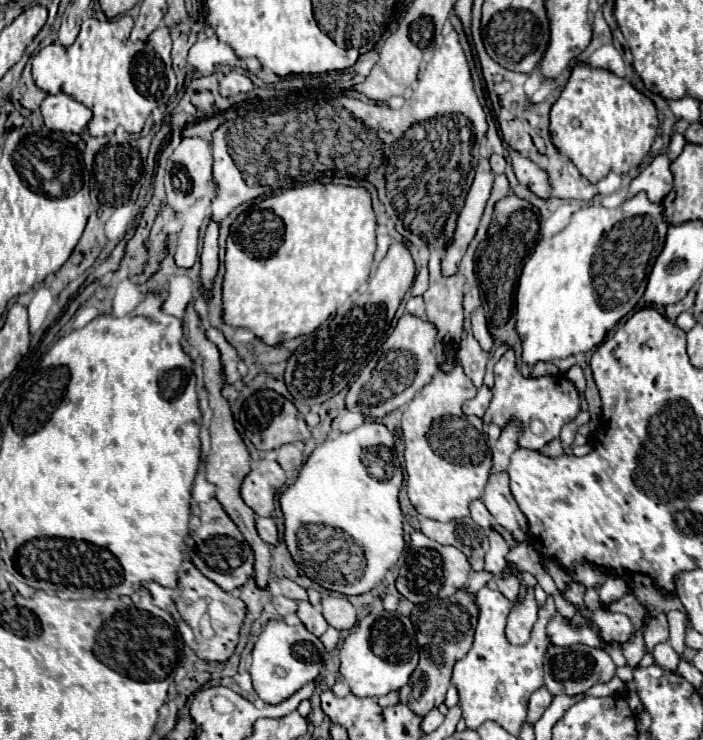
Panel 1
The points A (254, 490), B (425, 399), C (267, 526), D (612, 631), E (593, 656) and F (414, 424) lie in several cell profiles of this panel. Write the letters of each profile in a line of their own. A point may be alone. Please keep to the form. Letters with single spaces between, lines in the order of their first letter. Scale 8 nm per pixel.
A
B F
C
D
E

